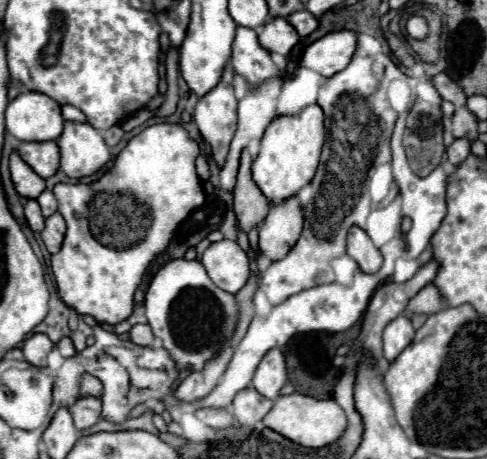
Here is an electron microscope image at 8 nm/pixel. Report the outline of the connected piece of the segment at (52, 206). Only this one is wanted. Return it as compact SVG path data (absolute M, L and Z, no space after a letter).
M44 191L40 197L38 197L38 203L42 207L42 215L44 217L50 217L52 213L56 213L58 209L58 203L56 203L56 197L52 191Z

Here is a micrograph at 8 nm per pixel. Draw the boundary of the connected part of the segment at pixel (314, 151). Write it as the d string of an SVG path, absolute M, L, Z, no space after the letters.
M308 105L298 115L280 115L270 121L264 131L258 159L252 165L252 175L262 193L280 203L308 185L318 167L320 151L324 145L324 113L320 105Z

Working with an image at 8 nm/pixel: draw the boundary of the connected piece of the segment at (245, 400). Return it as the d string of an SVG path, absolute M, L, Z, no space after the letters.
M246 387L244 391L236 393L232 413L242 427L252 429L256 423L260 423L266 417L272 405L274 405L272 399L264 399L254 387Z

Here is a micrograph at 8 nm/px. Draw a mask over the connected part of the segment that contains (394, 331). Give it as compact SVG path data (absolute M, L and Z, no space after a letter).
M400 315L398 319L390 321L388 327L384 329L384 357L388 361L394 361L398 357L398 353L408 347L408 343L412 343L414 339L414 327L410 323L408 317Z

